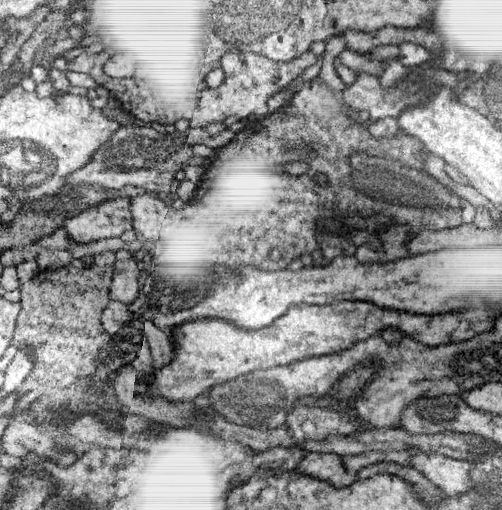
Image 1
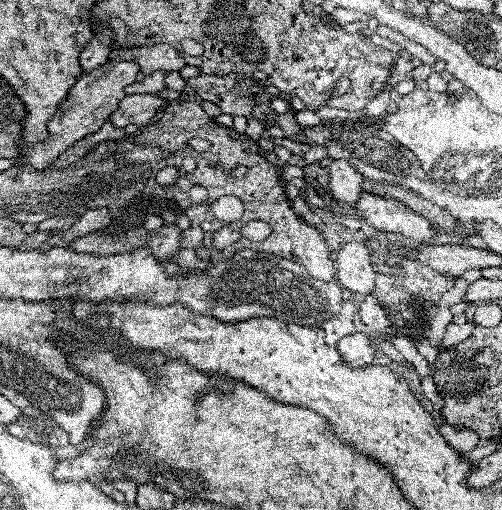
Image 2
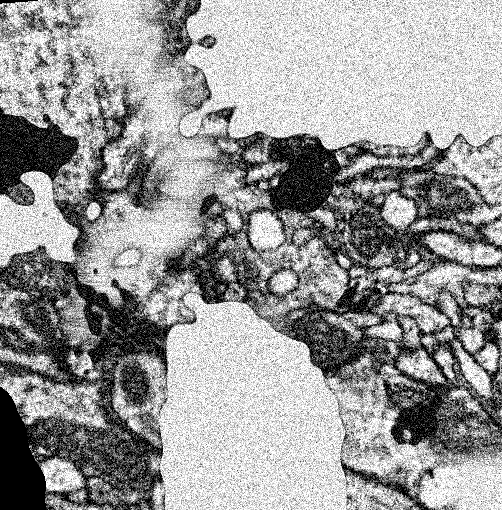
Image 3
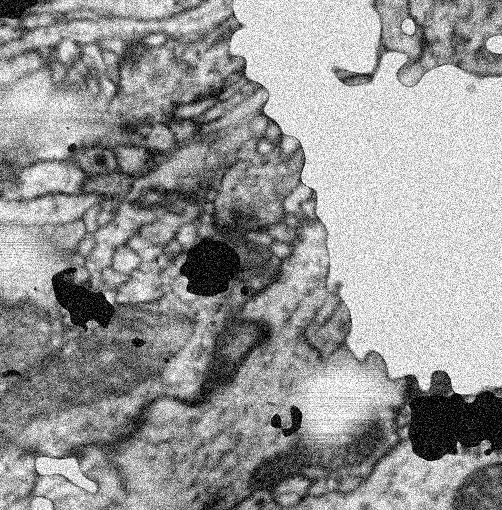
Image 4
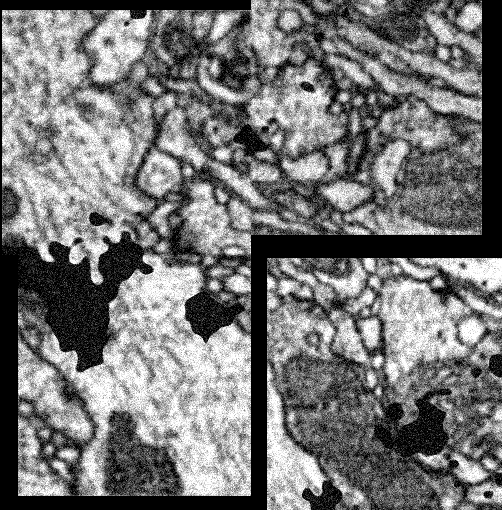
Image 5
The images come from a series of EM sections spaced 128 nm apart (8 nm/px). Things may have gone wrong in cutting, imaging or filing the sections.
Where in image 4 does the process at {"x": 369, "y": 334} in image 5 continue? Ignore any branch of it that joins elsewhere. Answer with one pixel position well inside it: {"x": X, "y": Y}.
{"x": 127, "y": 259}

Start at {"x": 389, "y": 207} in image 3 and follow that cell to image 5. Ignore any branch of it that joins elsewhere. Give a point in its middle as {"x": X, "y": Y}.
{"x": 309, "y": 168}

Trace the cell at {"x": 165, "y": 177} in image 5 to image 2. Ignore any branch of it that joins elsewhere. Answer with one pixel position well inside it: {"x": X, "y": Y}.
{"x": 136, "y": 109}

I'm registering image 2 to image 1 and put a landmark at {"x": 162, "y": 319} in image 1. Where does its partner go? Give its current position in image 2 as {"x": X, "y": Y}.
{"x": 320, "y": 337}

